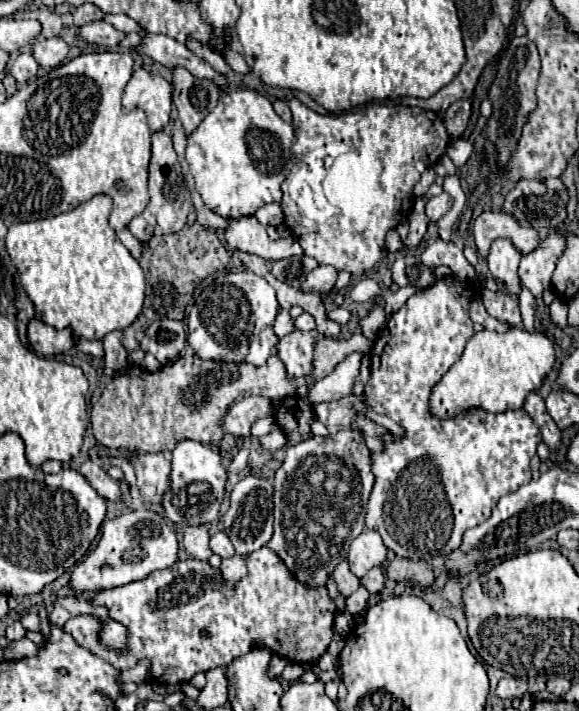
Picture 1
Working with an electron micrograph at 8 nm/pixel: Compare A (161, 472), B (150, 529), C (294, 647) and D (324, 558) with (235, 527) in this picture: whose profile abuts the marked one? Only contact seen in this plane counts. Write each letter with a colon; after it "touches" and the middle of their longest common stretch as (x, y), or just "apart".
A: apart
B: apart
C: touches (247, 568)
D: touches (273, 511)

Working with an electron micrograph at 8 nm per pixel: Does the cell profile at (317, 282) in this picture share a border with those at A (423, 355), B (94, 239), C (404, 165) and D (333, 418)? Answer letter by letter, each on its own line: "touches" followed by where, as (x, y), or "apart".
A: apart
B: apart
C: touches (332, 266)
D: apart

